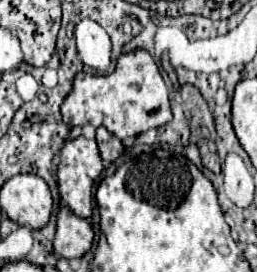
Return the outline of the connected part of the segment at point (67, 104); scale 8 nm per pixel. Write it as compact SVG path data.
M137 49L133 53L123 53L117 59L117 67L111 75L87 75L77 73L73 81L73 91L65 97L61 105L63 121L73 127L83 127L85 123L93 123L107 127L119 139L137 137L147 129L161 127L171 121L169 109L169 93L161 79L161 73L153 61L153 57Z

